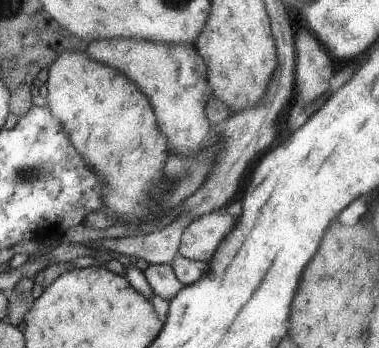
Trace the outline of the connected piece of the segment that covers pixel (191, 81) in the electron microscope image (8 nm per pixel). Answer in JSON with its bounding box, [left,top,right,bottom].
[87,40,214,154]

